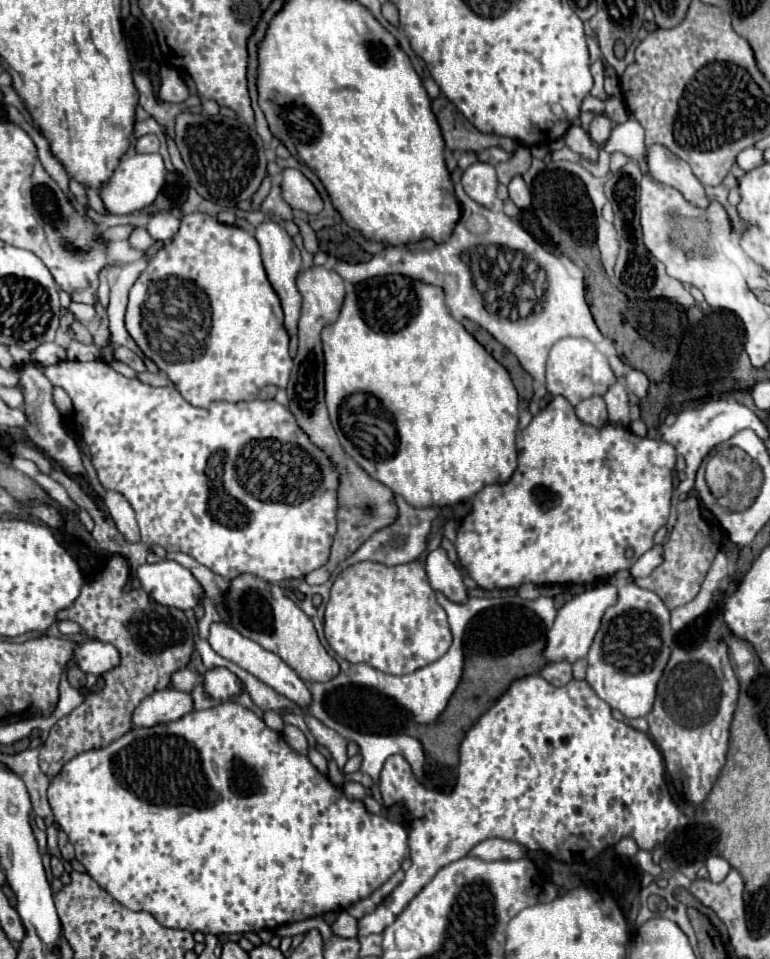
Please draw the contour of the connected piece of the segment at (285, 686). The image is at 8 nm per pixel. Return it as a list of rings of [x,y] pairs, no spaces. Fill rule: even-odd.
[[[220,621],[220,623],[214,623],[214,625],[210,627],[210,637],[208,637],[208,641],[210,641],[212,649],[214,649],[218,655],[222,655],[224,659],[234,661],[236,665],[240,665],[242,669],[246,669],[248,673],[252,673],[254,677],[258,677],[262,683],[266,683],[268,687],[272,687],[276,693],[288,697],[292,703],[296,703],[296,705],[302,707],[302,709],[310,707],[310,703],[312,703],[312,693],[310,693],[308,685],[306,685],[278,655],[274,655],[274,653],[262,649],[256,641],[252,641],[252,639],[248,639],[248,637],[242,637],[240,633],[236,633],[236,629],[228,627],[228,625],[222,623],[222,621]]]

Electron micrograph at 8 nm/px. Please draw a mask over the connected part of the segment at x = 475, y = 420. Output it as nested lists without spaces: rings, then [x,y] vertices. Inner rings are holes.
[[[404,275],[372,277],[356,284],[342,279],[342,283],[344,303],[338,319],[322,329],[322,347],[326,347],[326,407],[344,453],[414,507],[456,505],[474,497],[484,485],[506,483],[516,469],[512,433],[516,437],[518,393],[508,371],[450,315],[444,291]],[[354,393],[374,395],[392,413],[396,441],[380,445],[370,433],[356,435],[354,429],[340,425],[338,407]]]

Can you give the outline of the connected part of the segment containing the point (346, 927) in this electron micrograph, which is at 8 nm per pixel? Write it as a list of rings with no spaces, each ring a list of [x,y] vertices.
[[[342,911],[342,913],[338,915],[338,919],[336,919],[336,923],[332,925],[332,931],[334,931],[336,935],[340,935],[340,937],[356,937],[356,933],[358,933],[358,929],[356,929],[356,919],[354,919],[350,913]]]

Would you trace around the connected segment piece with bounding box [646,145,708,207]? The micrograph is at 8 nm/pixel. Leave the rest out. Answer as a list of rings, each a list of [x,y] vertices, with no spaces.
[[[650,145],[646,151],[646,159],[648,159],[650,175],[656,181],[678,189],[694,205],[700,205],[700,207],[708,205],[704,187],[694,177],[686,161],[680,161],[680,157],[676,157],[674,153],[668,153],[668,149],[664,149],[662,145]]]

